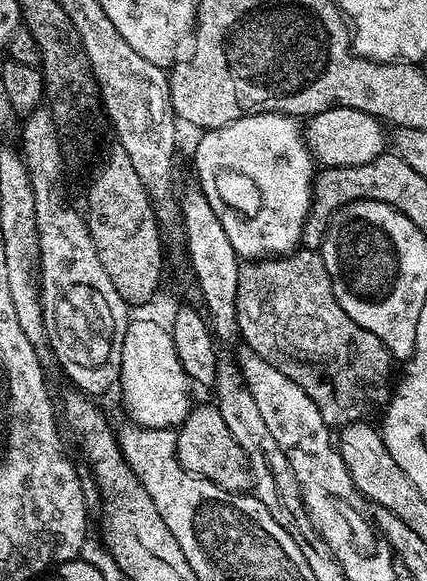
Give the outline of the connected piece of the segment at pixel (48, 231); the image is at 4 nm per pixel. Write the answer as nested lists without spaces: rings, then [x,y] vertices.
[[[41,204],[41,212],[35,212],[38,230],[39,259],[39,299],[41,313],[39,320],[45,323],[45,336],[49,339],[49,348],[55,359],[61,363],[63,371],[69,375],[74,389],[84,392],[90,398],[97,398],[100,392],[116,385],[121,379],[121,355],[123,354],[123,338],[131,319],[130,305],[126,304],[120,294],[111,286],[111,278],[107,278],[107,270],[103,270],[103,262],[99,262],[99,254],[89,237],[89,226],[85,217],[73,206],[67,206],[62,212],[49,212],[45,204]]]

